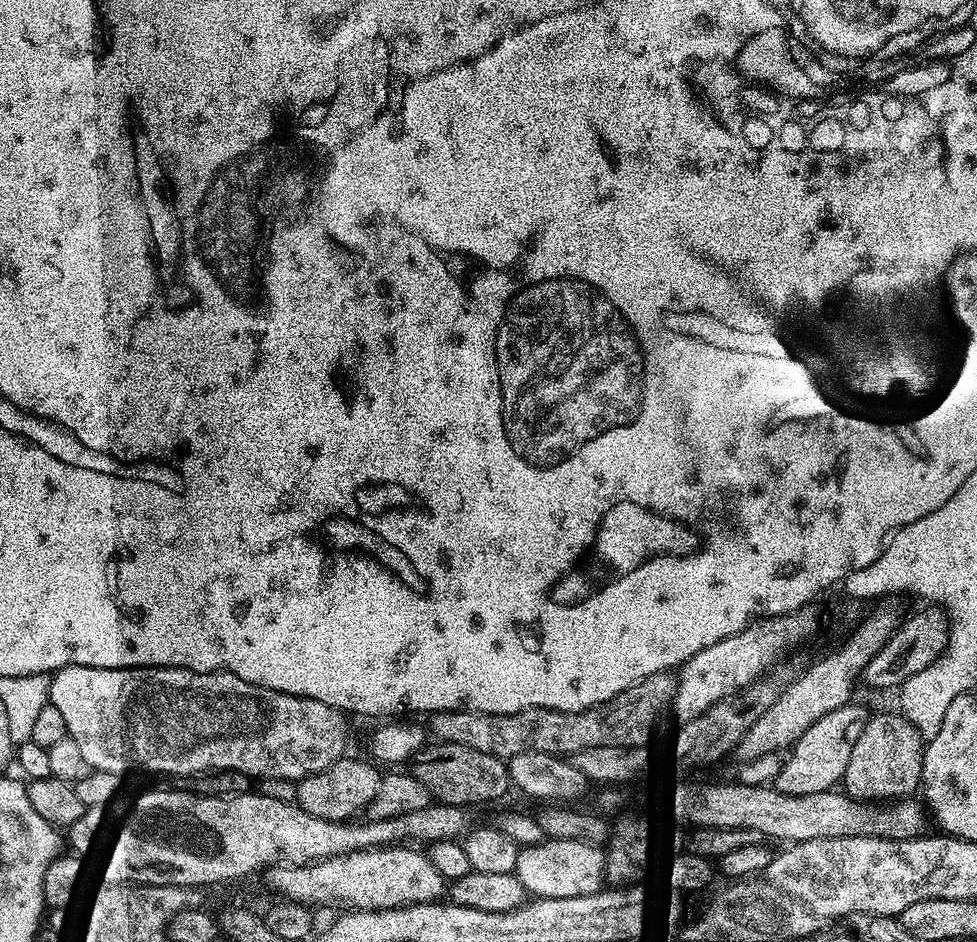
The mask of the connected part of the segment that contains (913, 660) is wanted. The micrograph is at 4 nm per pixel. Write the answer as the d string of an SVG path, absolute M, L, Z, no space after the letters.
M928 606L925 612L916 612L908 621L901 623L896 632L874 654L874 658L866 667L862 677L863 683L868 683L872 688L899 689L914 674L930 667L939 656L945 653L948 642L949 620L939 607Z

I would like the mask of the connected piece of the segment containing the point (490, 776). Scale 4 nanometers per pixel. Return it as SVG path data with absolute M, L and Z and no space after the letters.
M433 743L431 746L425 747L423 751L415 757L414 763L410 768L411 775L418 778L418 782L422 782L422 786L426 786L426 790L430 790L433 801L449 804L450 806L460 806L470 808L472 804L482 804L484 802L492 802L500 799L511 787L511 780L508 776L507 763L498 759L496 755L485 754L480 750L473 750L468 746L458 746L457 744Z

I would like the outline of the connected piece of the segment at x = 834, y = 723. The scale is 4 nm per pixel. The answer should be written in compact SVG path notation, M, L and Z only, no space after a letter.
M849 702L844 707L818 718L806 734L797 740L791 749L789 760L783 761L778 787L787 796L802 794L818 794L833 791L843 781L846 768L850 766L851 754L855 743L862 734L865 724L870 719L870 713L864 708L855 708L855 703Z

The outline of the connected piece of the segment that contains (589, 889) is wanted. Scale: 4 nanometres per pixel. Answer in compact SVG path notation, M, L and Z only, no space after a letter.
M550 840L536 844L534 847L523 847L518 856L515 874L524 890L537 899L584 897L586 894L596 893L601 889L606 872L605 853L597 846L577 840Z

